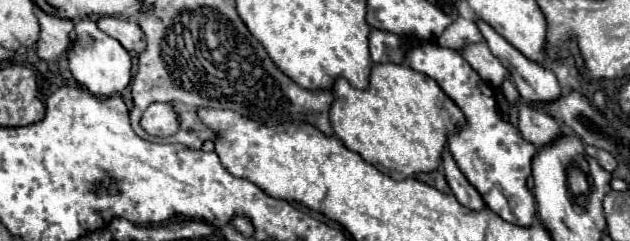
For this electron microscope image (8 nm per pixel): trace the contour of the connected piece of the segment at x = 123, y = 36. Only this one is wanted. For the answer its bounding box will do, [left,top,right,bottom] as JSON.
[96,18,142,58]

